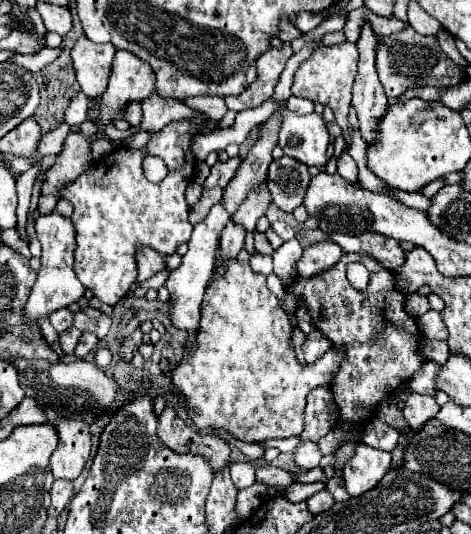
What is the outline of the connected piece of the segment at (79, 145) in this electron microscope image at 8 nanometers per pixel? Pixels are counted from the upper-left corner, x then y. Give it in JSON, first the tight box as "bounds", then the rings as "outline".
{"bounds":[41,133,91,215],"outline":[[[69,133],[63,151],[57,157],[57,163],[47,171],[47,179],[41,191],[41,215],[47,215],[55,209],[55,189],[59,189],[61,183],[79,177],[79,173],[83,173],[83,169],[89,169],[91,163],[91,141],[85,139],[83,133]]]}

